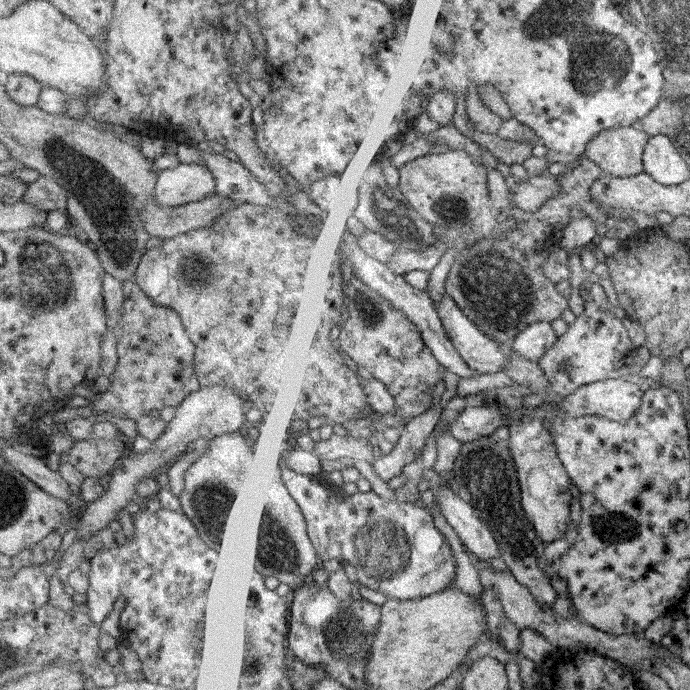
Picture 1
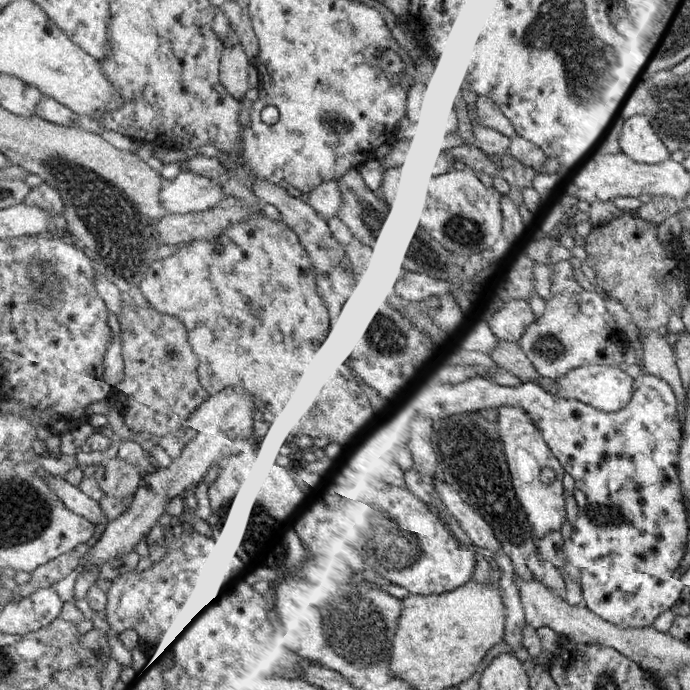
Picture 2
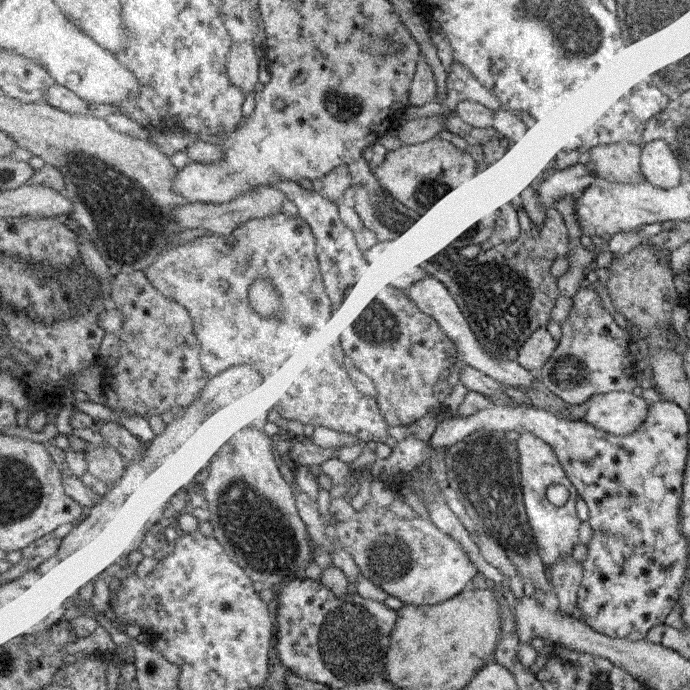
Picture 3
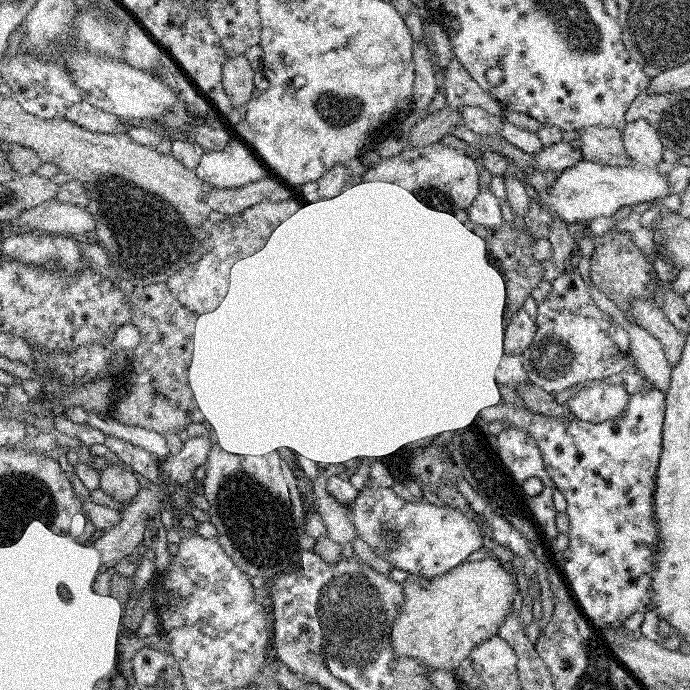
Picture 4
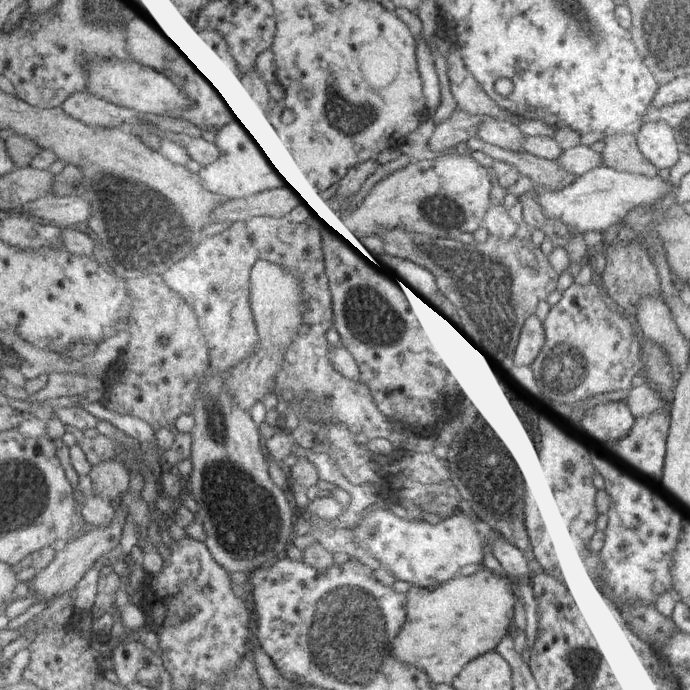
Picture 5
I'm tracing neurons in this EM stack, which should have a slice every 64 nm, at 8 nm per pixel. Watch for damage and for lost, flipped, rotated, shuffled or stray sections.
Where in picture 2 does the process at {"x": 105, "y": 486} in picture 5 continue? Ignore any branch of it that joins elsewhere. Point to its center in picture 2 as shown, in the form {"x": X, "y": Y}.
{"x": 120, "y": 480}

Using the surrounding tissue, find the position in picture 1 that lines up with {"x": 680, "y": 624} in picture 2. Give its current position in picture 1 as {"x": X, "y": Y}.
{"x": 674, "y": 630}

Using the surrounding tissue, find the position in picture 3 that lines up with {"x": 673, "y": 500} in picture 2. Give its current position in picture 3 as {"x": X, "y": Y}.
{"x": 681, "y": 518}

